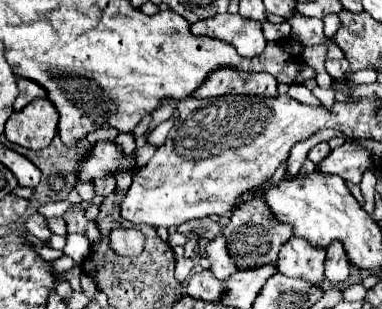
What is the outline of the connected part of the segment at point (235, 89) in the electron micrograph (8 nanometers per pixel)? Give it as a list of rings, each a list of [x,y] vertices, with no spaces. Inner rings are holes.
[[[215,69],[209,79],[195,89],[193,99],[213,99],[227,93],[241,95],[277,95],[277,79],[269,73],[245,73],[239,69]]]

